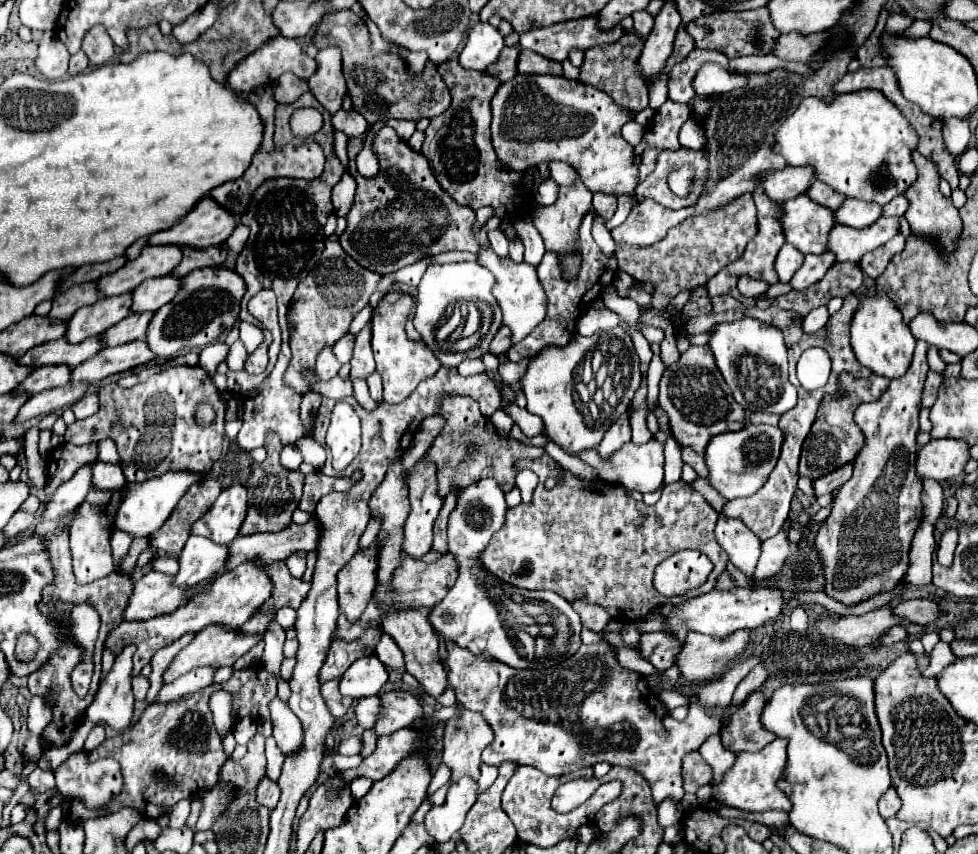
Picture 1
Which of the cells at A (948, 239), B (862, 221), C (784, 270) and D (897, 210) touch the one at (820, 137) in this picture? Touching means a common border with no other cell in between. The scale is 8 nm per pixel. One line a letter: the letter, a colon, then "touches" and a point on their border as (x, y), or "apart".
A: touches (916, 170)
B: touches (864, 200)
C: apart
D: touches (891, 198)

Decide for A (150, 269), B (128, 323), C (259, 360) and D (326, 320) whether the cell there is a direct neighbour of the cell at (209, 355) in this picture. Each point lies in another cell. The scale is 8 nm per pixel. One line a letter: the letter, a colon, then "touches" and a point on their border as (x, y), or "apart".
A: apart
B: apart
C: apart
D: apart

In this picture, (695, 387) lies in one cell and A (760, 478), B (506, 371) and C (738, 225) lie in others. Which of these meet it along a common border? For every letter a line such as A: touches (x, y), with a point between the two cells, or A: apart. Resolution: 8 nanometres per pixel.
A: touches (722, 433)
B: apart
C: apart

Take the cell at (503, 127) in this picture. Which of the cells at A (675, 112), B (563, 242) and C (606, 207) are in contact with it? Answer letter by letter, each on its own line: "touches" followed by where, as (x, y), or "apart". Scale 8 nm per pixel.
A: touches (634, 165)
B: touches (585, 185)
C: touches (605, 193)

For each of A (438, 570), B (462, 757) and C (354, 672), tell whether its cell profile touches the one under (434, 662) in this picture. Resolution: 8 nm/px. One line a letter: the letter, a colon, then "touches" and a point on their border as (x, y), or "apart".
A: touches (409, 609)
B: apart
C: apart

